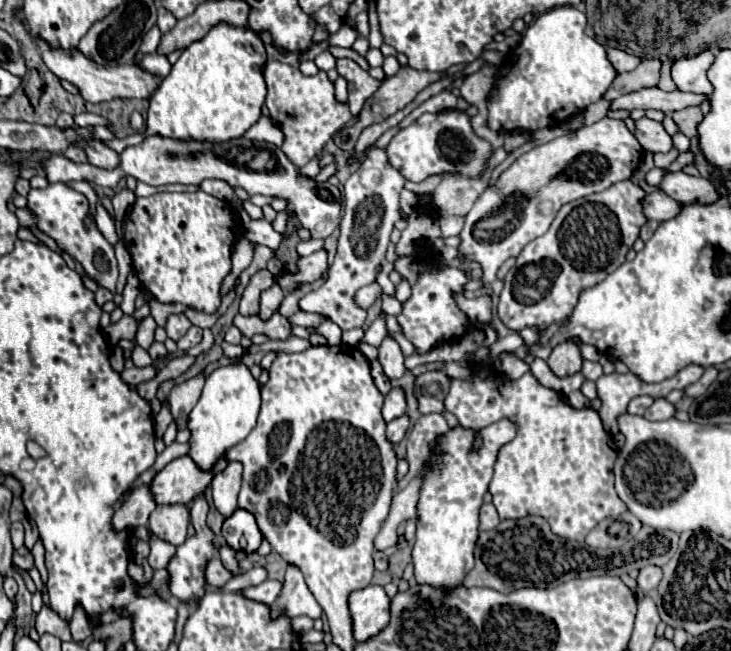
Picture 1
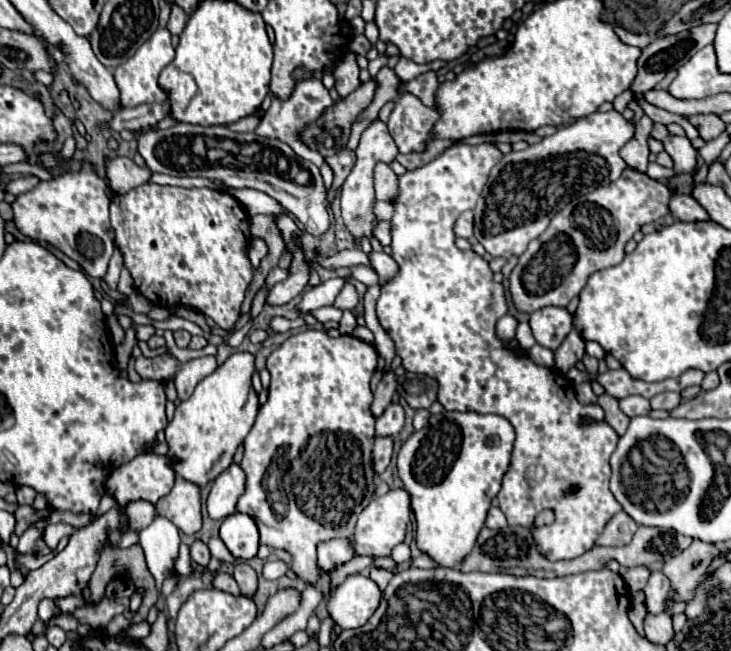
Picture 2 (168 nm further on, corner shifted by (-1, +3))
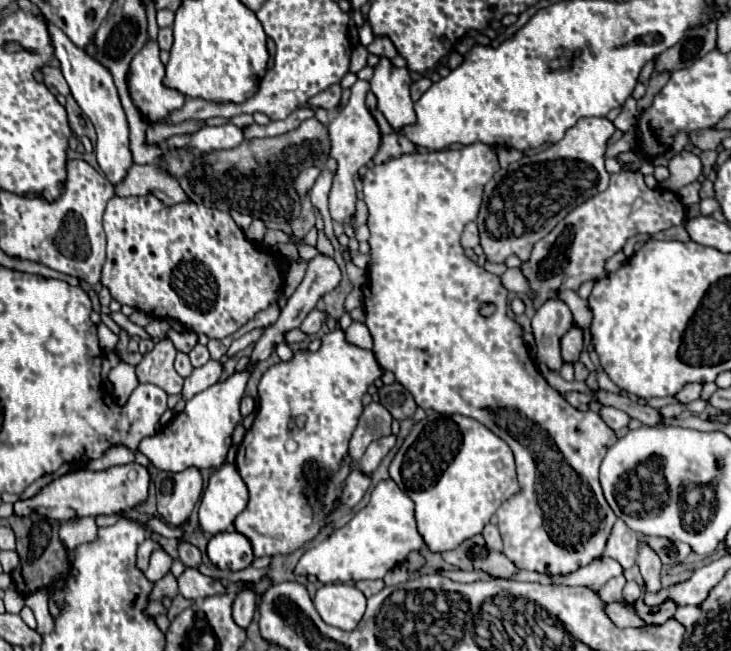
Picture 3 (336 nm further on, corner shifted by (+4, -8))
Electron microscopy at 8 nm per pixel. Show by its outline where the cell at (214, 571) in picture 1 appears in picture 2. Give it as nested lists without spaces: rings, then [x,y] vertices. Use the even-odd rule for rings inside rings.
[[[196,539],[196,541],[190,545],[190,559],[196,561],[198,565],[202,565],[202,567],[208,565],[208,561],[210,561],[210,551],[208,551],[208,547],[206,547],[204,541]]]

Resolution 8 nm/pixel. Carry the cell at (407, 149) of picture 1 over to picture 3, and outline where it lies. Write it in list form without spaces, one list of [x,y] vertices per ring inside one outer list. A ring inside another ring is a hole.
[[[381,58],[371,78],[371,90],[377,96],[377,108],[383,112],[395,132],[417,122],[413,100],[409,96],[411,76],[407,68],[395,68],[387,58]]]

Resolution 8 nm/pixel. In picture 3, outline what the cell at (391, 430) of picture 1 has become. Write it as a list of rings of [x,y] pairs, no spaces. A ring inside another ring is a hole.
[[[357,464],[357,468],[351,472],[351,476],[347,478],[347,484],[343,488],[343,504],[341,506],[353,508],[365,496],[369,486],[371,486],[371,474],[361,472],[361,468]]]

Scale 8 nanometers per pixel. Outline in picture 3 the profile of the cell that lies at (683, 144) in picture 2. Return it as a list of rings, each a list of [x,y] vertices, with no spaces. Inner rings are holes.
[[[683,150],[681,154],[673,156],[669,160],[669,178],[663,180],[659,186],[663,190],[671,190],[671,192],[679,192],[683,186],[695,182],[701,176],[701,160],[699,156],[695,156],[689,150]]]

